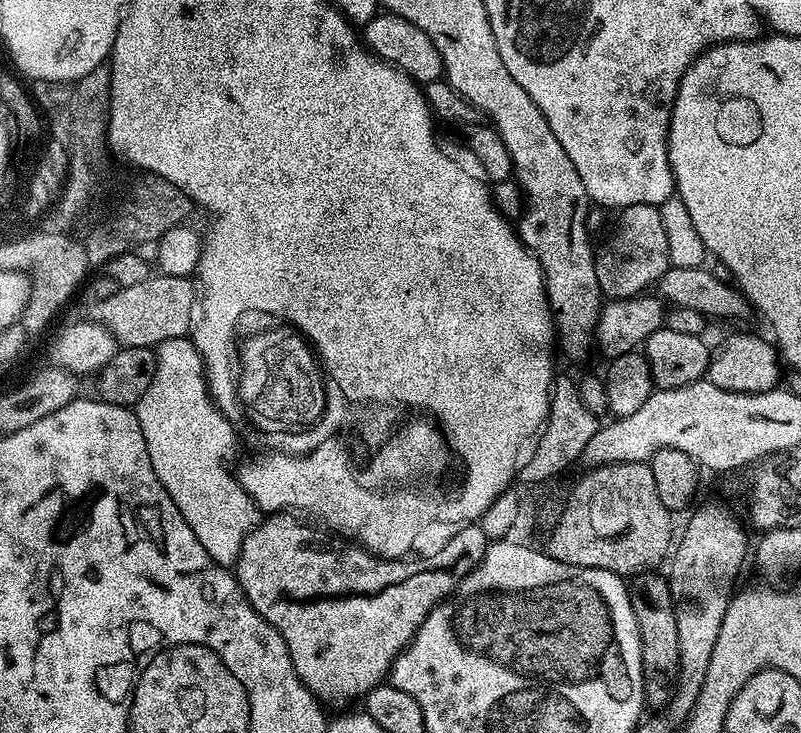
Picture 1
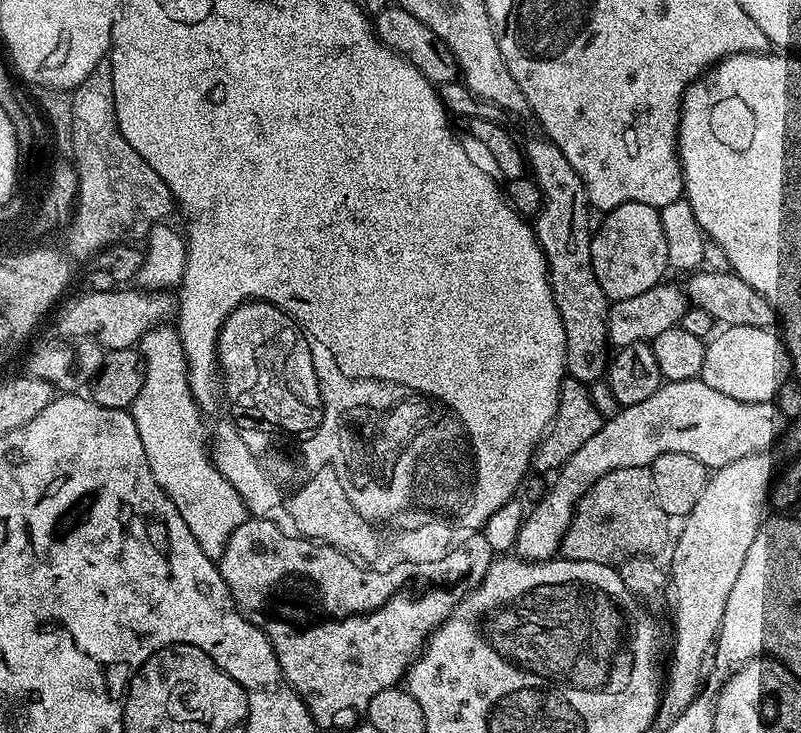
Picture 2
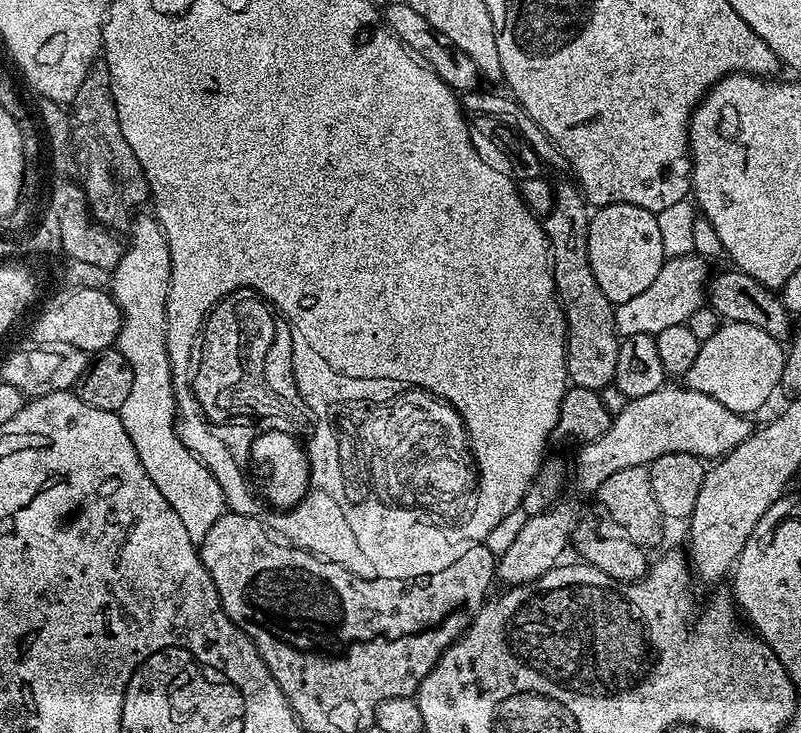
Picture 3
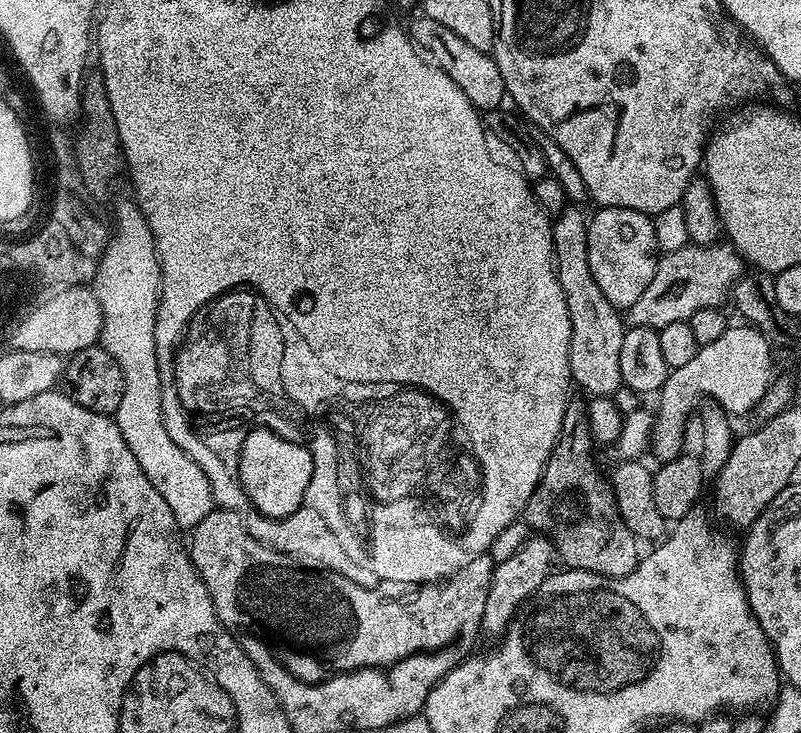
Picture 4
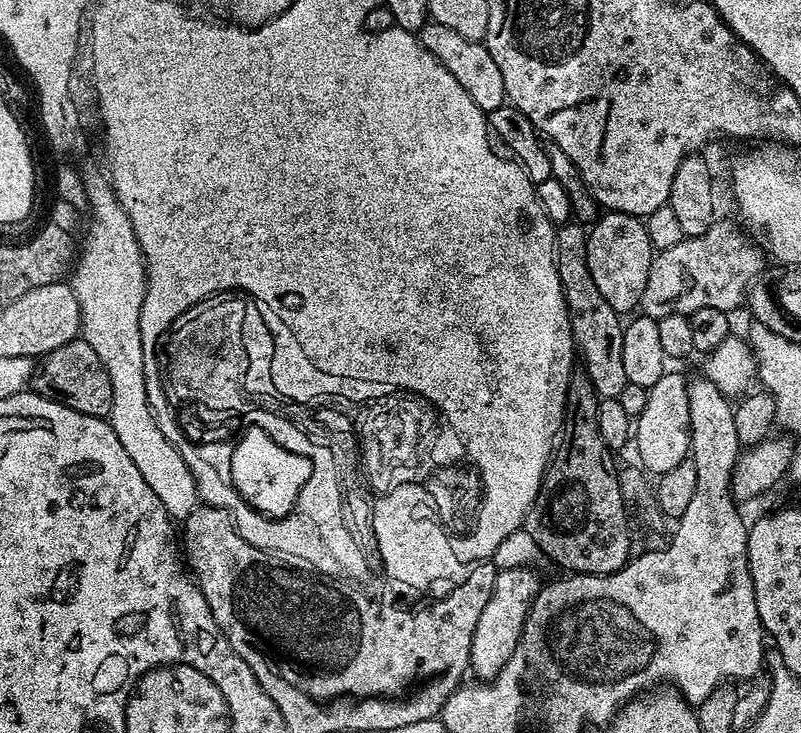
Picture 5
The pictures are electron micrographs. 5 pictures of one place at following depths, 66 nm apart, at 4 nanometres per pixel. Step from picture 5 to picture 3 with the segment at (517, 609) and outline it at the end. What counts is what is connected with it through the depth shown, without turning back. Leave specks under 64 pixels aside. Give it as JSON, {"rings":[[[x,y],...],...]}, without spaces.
{"rings":[[[567,498],[549,506],[537,516],[528,516],[522,531],[514,538],[514,543],[506,549],[496,561],[495,579],[504,586],[528,584],[531,580],[540,580],[551,568],[557,567],[565,559],[564,551],[570,548],[574,531],[576,508]]]}

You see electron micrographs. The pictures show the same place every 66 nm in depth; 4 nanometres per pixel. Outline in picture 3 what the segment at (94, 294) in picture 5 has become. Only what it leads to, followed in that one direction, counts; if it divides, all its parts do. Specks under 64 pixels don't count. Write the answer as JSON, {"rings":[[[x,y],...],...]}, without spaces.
{"rings":[[[139,213],[132,222],[132,225],[134,224],[132,245],[130,243],[127,245],[121,261],[110,272],[110,295],[120,307],[122,317],[115,347],[122,354],[122,358],[130,362],[130,370],[134,370],[134,386],[130,386],[130,395],[126,397],[126,402],[122,402],[118,415],[122,426],[126,426],[126,434],[130,434],[130,442],[134,442],[134,450],[138,450],[142,467],[146,470],[146,474],[150,474],[150,482],[154,482],[154,486],[158,486],[158,494],[162,494],[162,498],[170,502],[174,514],[178,514],[182,526],[186,526],[186,534],[190,534],[192,540],[199,542],[206,538],[210,526],[214,526],[214,522],[218,522],[218,518],[224,515],[226,505],[222,486],[218,486],[214,474],[210,474],[207,466],[180,441],[180,437],[176,434],[176,395],[172,385],[164,317],[164,307],[168,301],[168,285],[172,282],[170,246],[155,217],[149,213],[140,214],[142,213]]]}

